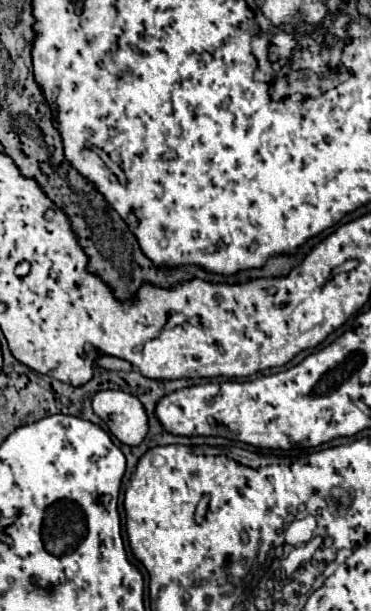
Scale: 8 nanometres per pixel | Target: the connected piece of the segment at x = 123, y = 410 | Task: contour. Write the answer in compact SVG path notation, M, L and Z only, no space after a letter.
M101 391L93 397L93 411L125 445L137 447L149 429L143 403L123 391Z

